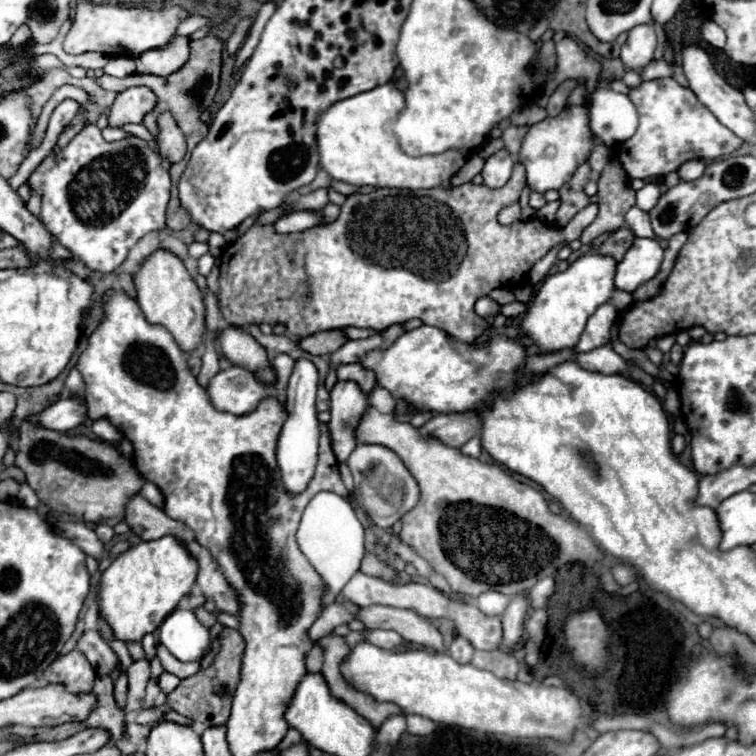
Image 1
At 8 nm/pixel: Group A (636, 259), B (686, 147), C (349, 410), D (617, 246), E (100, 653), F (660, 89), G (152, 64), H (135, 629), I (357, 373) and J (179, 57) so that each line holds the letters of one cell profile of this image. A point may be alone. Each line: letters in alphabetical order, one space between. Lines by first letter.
A
B F
C
D
E
G J
H
I

